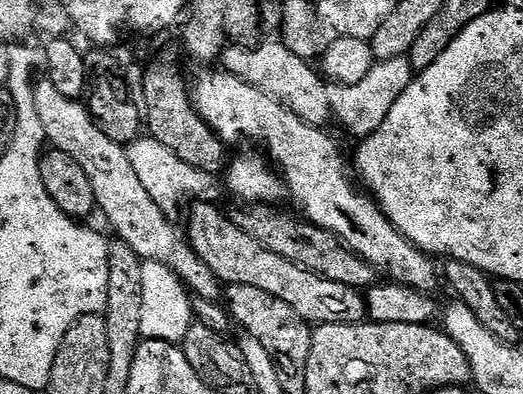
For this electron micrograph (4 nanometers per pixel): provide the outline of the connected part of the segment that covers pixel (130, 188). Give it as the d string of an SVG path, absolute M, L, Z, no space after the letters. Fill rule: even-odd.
M42 79L34 86L36 113L40 115L40 123L44 123L47 142L53 148L64 151L84 167L84 175L92 182L92 195L97 212L106 216L106 221L115 229L119 240L128 243L132 251L145 261L167 265L194 297L203 297L209 301L221 302L224 297L224 286L212 275L212 267L196 255L189 240L173 225L174 221L166 216L157 206L147 188L140 183L139 176L131 166L126 154L127 146L116 143L100 131L89 108L81 100L60 95L56 87L52 87L49 79Z

